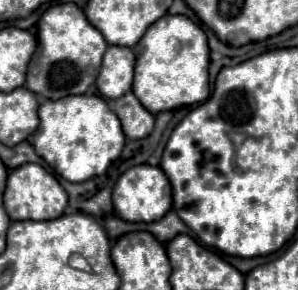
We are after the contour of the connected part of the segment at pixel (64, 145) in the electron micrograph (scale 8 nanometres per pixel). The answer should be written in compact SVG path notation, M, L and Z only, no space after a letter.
M68 95L66 99L46 101L38 109L38 117L40 117L40 127L30 137L30 143L34 145L36 153L66 181L82 183L92 177L98 177L122 153L126 137L122 135L122 127L118 123L118 117L110 111L110 107L98 95Z

